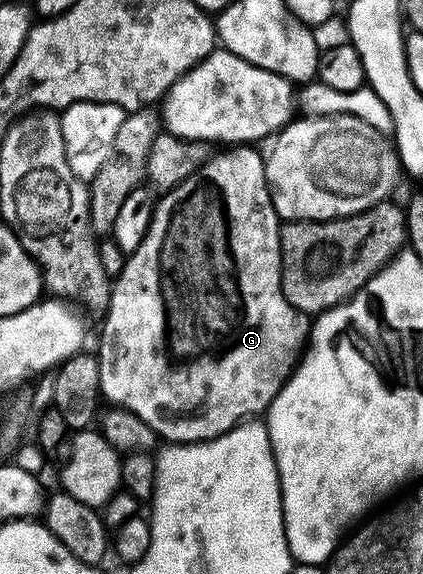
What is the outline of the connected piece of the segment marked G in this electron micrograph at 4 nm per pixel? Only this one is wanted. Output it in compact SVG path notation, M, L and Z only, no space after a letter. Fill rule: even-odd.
M229 147L226 153L215 152L205 161L200 164L192 174L184 181L181 181L174 189L169 192L162 192L159 200L154 204L153 216L149 218L149 230L145 232L143 243L139 243L139 247L134 253L128 254L125 258L125 265L122 271L111 285L111 292L109 294L109 308L104 314L103 322L105 326L101 329L101 355L99 353L99 364L101 366L101 388L100 392L111 400L116 406L129 410L137 416L143 423L150 426L154 434L158 438L166 437L164 440L169 443L192 443L195 441L210 441L219 435L223 435L234 425L252 418L254 415L261 415L268 410L269 405L275 399L275 395L285 384L287 378L292 374L295 366L298 364L299 358L303 353L303 346L306 344L311 328L310 322L307 320L306 314L297 310L297 308L288 301L281 290L281 225L277 221L277 214L279 209L272 205L270 197L269 182L265 177L265 157L262 154L257 154L253 147Z

